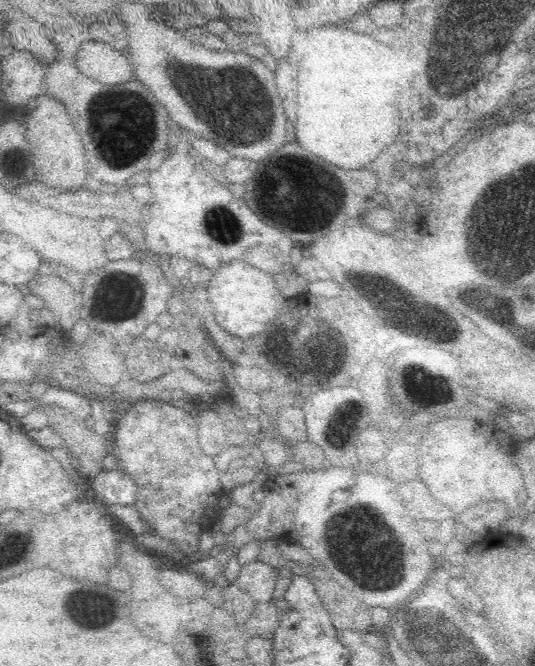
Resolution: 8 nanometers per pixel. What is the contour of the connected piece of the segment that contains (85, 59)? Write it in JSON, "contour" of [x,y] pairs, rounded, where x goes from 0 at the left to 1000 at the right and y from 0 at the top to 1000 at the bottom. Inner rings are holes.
{"contour":[[[196,63],[150,66],[140,90],[142,102],[153,111],[191,126],[209,129],[250,120],[250,105],[232,77]]]}

